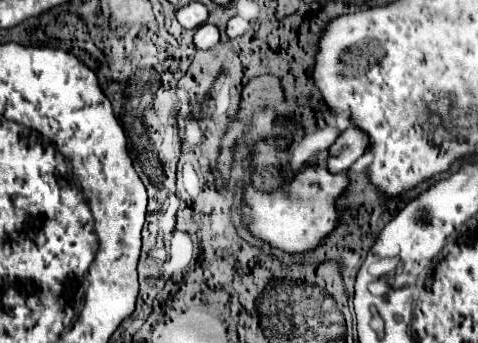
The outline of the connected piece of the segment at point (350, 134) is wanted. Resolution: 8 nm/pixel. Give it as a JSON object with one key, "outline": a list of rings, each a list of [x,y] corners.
{"outline":[[[347,128],[337,140],[335,144],[329,148],[329,170],[333,174],[347,170],[357,158],[361,158],[365,154],[365,150],[371,146],[369,136],[365,132],[361,132],[359,128]]]}

